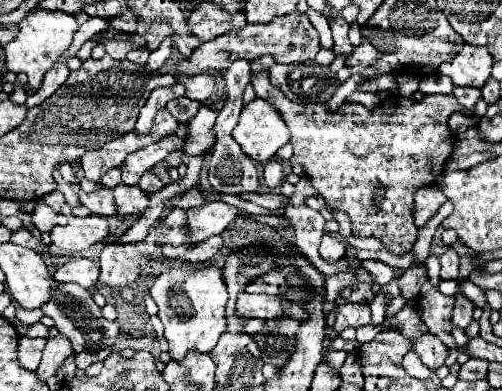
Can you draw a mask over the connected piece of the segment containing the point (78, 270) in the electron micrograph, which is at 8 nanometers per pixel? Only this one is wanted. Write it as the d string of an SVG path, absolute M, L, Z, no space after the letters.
M73 258L65 264L61 264L53 278L57 282L75 282L81 288L93 288L93 282L97 282L99 278L99 264L95 260L89 258Z

